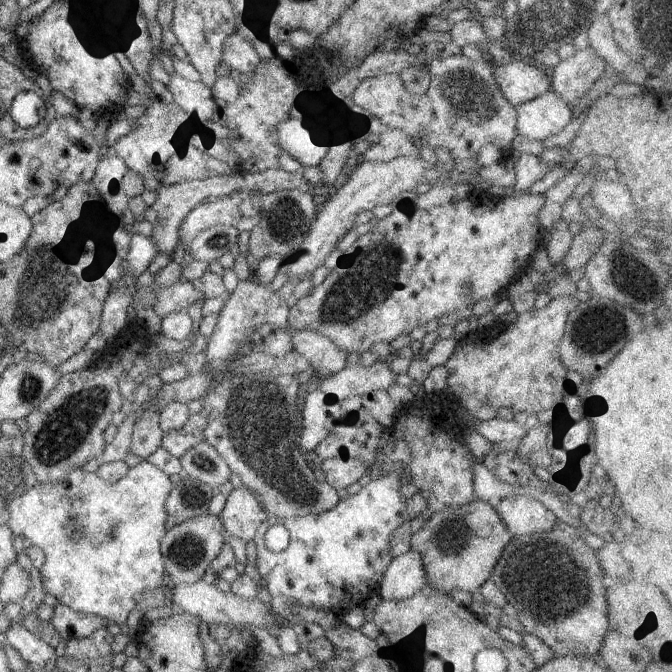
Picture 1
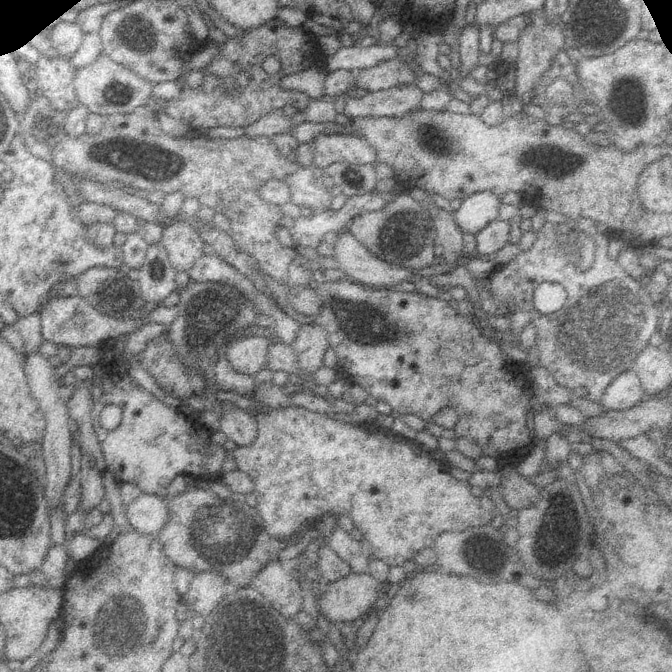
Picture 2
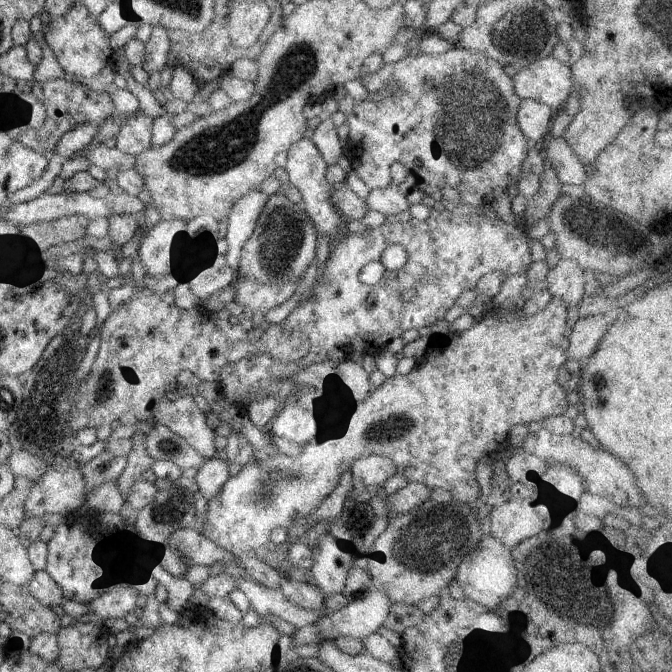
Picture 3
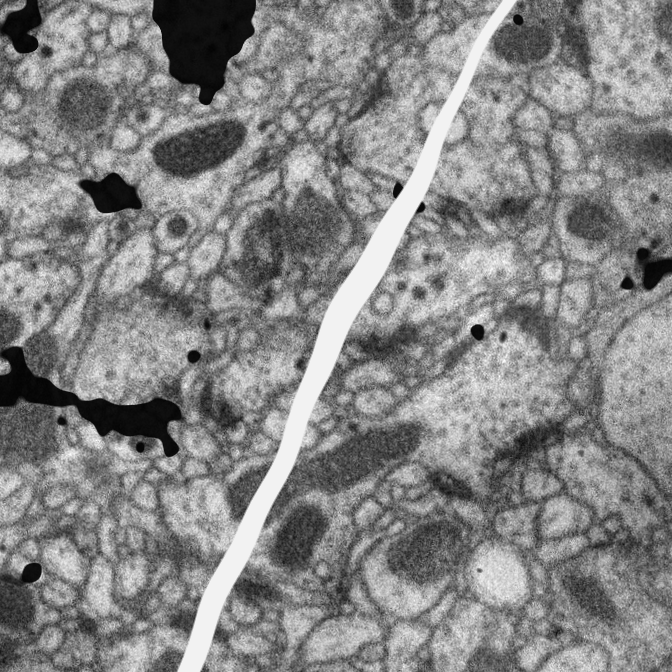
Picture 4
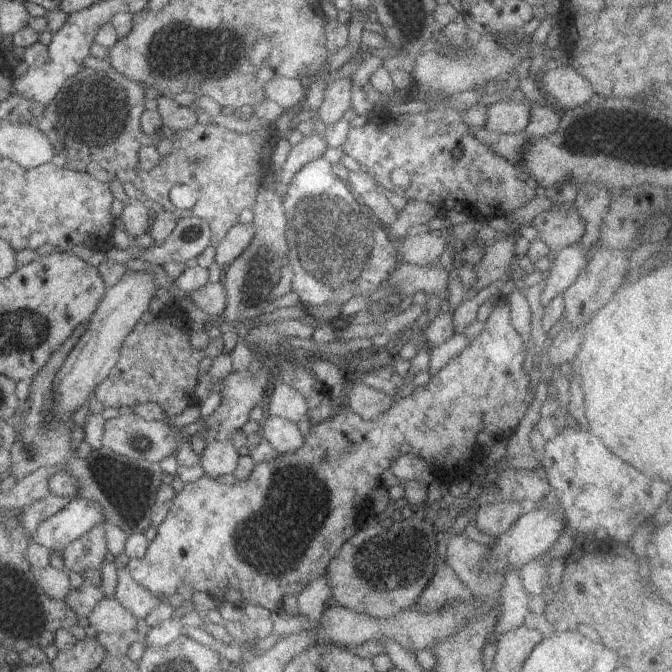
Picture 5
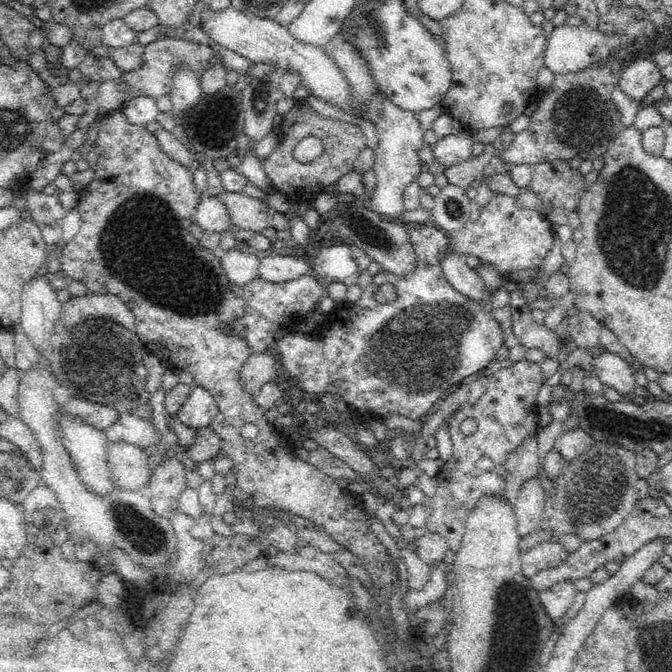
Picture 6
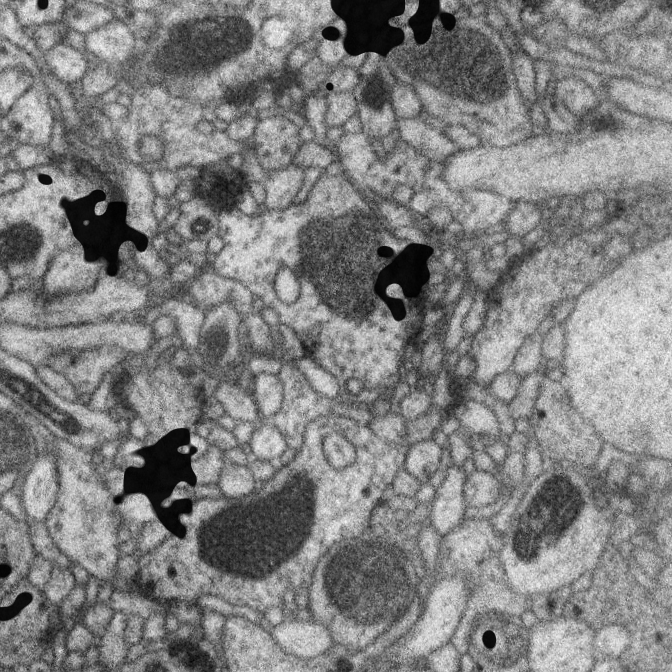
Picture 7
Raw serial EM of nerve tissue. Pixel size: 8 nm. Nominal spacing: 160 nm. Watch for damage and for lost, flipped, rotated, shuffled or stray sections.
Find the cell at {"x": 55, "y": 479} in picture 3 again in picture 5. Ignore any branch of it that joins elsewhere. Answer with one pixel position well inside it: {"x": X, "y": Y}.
{"x": 12, "y": 606}

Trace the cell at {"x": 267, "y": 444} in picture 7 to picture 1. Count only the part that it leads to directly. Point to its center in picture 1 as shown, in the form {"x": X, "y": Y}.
{"x": 321, "y": 413}

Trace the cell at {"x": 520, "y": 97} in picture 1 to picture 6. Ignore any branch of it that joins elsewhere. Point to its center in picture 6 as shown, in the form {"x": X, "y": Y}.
{"x": 556, "y": 600}

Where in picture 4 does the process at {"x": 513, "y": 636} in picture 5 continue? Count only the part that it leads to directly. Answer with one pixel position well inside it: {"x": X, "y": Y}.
{"x": 537, "y": 650}

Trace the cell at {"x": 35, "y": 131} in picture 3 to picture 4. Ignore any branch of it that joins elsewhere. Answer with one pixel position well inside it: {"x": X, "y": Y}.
{"x": 79, "y": 107}

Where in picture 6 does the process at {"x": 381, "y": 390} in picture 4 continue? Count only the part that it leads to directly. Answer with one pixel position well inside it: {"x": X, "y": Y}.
{"x": 258, "y": 369}

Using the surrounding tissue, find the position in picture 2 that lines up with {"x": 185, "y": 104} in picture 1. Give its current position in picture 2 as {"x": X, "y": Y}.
{"x": 454, "y": 86}

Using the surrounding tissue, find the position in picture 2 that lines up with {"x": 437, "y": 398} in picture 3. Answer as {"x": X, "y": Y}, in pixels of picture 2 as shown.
{"x": 336, "y": 454}

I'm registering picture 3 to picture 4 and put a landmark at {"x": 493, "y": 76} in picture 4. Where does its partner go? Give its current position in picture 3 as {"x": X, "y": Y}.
{"x": 488, "y": 74}

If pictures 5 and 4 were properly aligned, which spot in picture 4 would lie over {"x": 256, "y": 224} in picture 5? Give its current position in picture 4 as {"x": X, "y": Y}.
{"x": 245, "y": 219}

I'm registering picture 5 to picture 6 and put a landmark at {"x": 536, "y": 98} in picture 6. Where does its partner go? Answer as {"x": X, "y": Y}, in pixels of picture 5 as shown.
{"x": 79, "y": 161}

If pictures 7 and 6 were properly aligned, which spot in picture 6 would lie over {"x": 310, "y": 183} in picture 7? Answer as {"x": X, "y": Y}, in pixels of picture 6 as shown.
{"x": 491, "y": 325}

